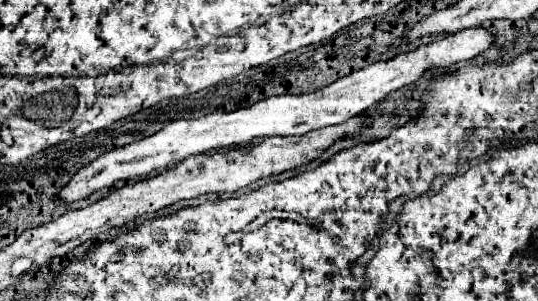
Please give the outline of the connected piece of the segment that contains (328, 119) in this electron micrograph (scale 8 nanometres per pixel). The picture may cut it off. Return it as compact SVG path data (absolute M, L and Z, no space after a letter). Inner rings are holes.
M475 27L475 29L465 29L455 35L445 35L439 41L427 43L417 47L415 51L409 53L399 53L389 61L379 61L373 65L367 65L359 71L349 73L343 79L337 79L329 87L309 93L309 95L279 95L279 97L269 97L263 99L251 107L237 109L231 113L209 113L199 119L179 119L167 125L165 129L157 131L151 137L145 137L141 141L133 141L125 147L111 149L97 157L93 163L83 167L73 175L73 179L59 191L55 197L55 205L73 205L77 201L87 199L89 195L113 187L117 181L129 181L129 179L139 179L141 175L149 175L151 171L165 169L169 165L181 163L183 159L191 155L201 155L207 151L219 151L225 147L243 147L249 141L255 139L265 139L273 135L299 135L299 133L309 133L315 129L323 129L327 125L343 123L351 117L361 115L365 109L371 105L377 105L383 97L389 93L417 81L421 73L429 67L447 67L453 63L469 61L475 55L483 53L489 45L493 43L493 33Z

